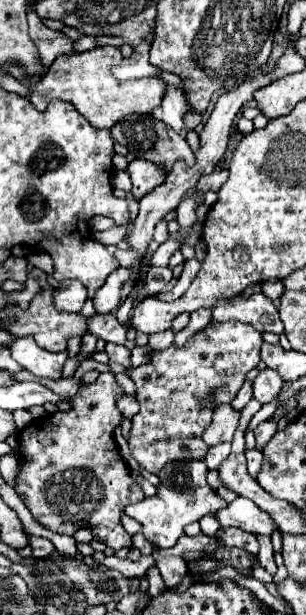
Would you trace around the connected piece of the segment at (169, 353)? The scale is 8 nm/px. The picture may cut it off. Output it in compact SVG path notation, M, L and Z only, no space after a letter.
M209 322L201 332L191 336L183 346L171 344L165 350L153 352L147 364L131 368L131 380L135 382L135 398L141 404L141 410L133 418L133 428L129 434L129 448L133 458L151 474L159 474L165 464L177 460L203 460L209 452L209 446L203 442L203 432L207 424L211 424L215 408L221 404L229 404L245 376L251 368L259 364L259 348L263 344L261 332L257 332L251 324L243 322Z

